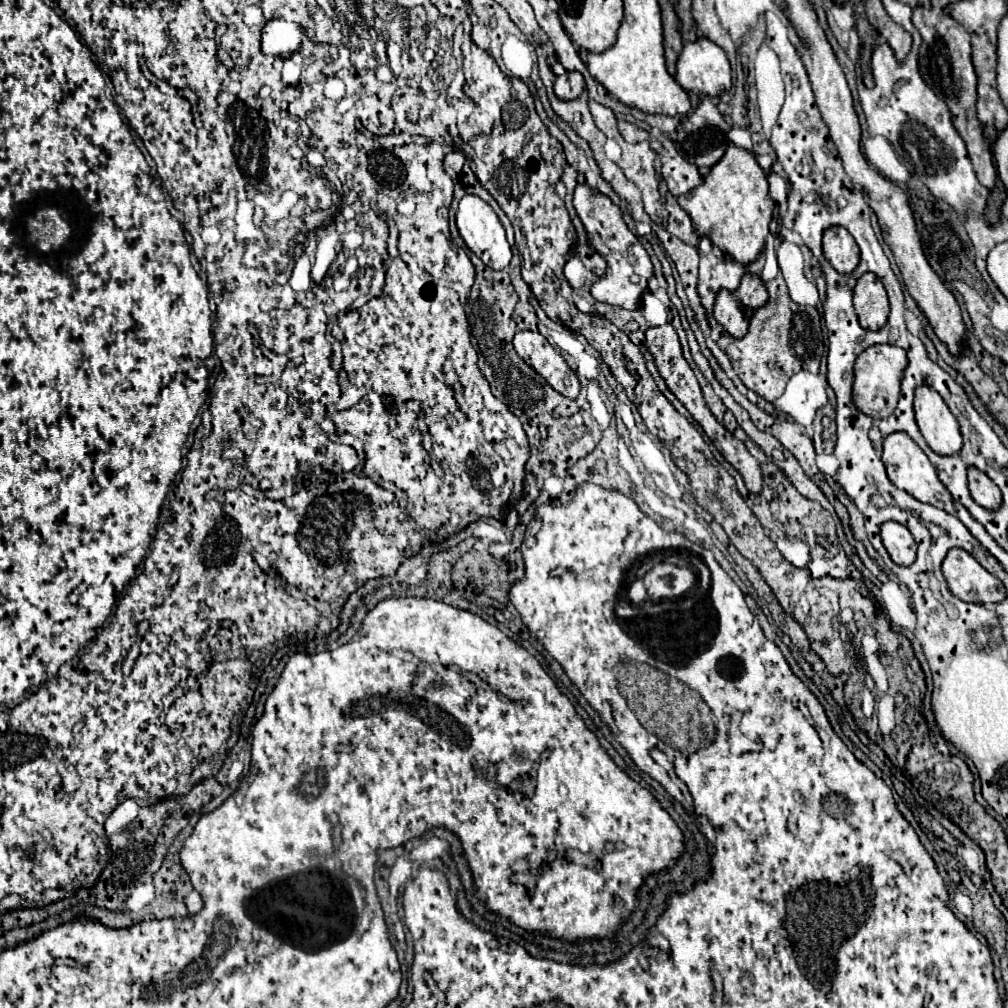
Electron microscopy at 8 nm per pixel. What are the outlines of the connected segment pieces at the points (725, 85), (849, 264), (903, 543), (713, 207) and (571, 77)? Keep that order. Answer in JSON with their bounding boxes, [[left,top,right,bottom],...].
[[676,38,732,98],[822,226,860,274],[880,522,916,566],[678,146,774,266],[554,72,584,100]]

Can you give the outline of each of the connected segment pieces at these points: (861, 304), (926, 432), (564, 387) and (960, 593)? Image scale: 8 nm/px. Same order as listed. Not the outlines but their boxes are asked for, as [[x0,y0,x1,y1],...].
[[854,272,888,330],[914,384,962,454],[514,332,580,400],[942,548,1004,602]]

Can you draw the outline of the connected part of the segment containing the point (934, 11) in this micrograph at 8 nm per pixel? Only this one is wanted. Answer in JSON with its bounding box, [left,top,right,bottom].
[912,6,996,190]

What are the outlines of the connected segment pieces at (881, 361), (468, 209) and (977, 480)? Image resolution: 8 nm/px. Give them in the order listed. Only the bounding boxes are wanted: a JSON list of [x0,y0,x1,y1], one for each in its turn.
[[854,344,908,418],[456,194,512,270],[968,468,1000,508]]

